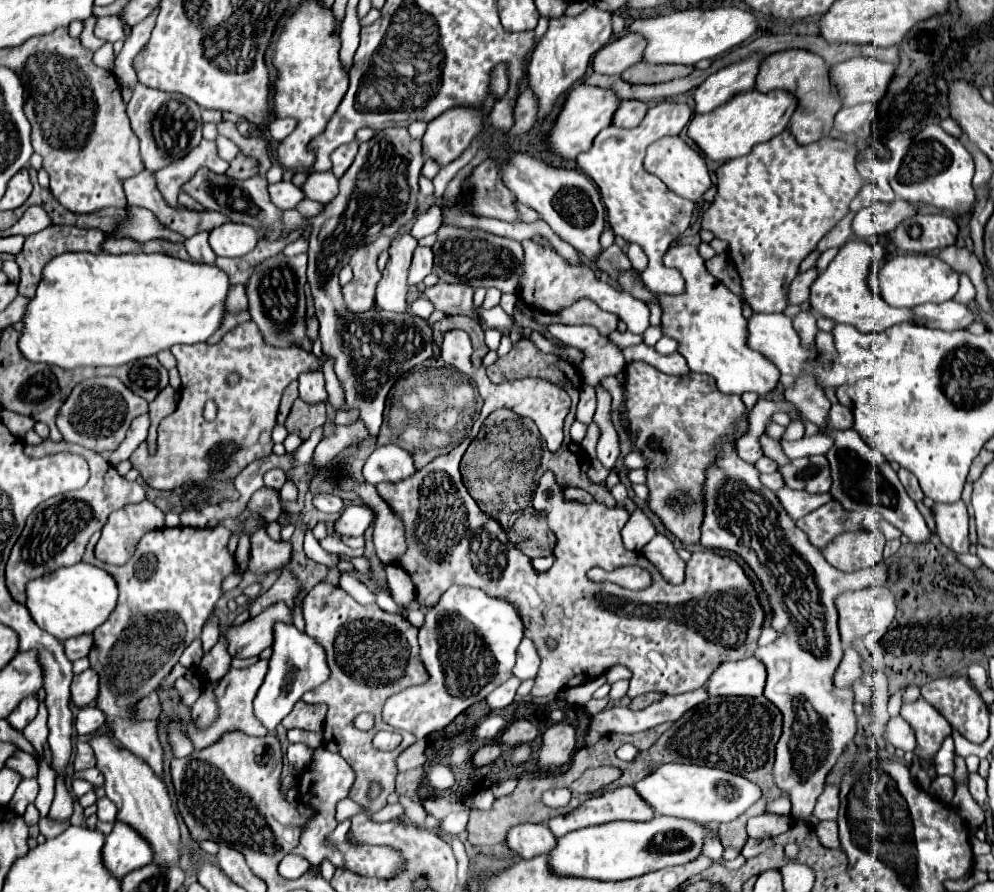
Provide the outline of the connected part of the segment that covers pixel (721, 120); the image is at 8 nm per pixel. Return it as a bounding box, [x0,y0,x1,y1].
[687,88,798,162]

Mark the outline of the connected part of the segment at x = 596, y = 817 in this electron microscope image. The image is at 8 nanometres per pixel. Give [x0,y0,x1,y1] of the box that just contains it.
[548,786,654,838]

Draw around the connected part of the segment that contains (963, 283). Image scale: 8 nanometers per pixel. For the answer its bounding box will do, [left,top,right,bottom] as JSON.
[954,274,974,305]

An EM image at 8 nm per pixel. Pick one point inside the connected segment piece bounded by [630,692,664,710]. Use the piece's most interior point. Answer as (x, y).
(645, 700)

